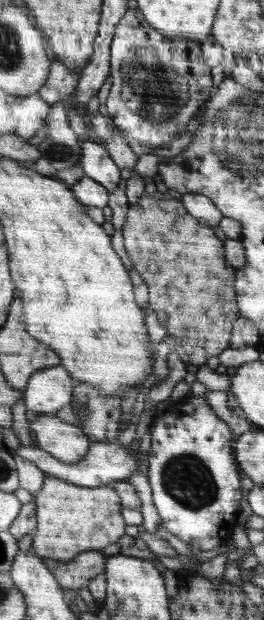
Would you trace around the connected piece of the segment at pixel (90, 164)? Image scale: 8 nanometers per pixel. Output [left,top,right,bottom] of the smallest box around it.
[80,137,120,190]

